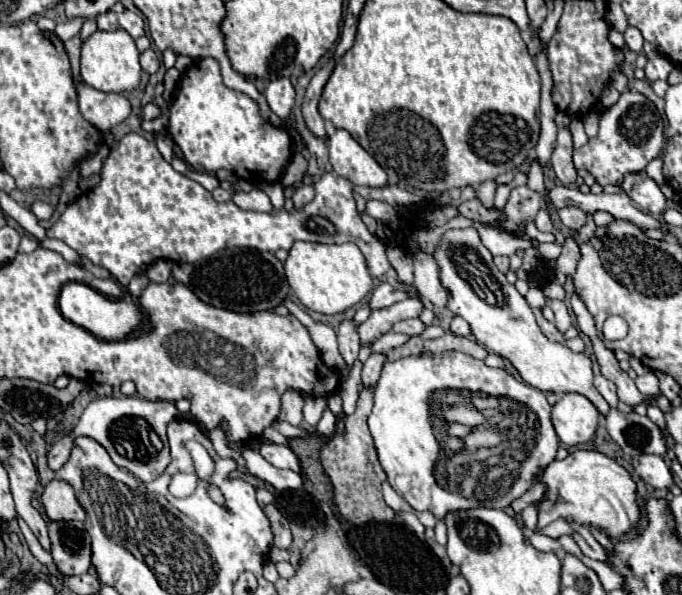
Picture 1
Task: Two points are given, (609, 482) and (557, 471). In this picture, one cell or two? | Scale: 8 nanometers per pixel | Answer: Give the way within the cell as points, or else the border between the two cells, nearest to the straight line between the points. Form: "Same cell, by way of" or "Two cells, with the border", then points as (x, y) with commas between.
Same cell, by way of (582, 484)

